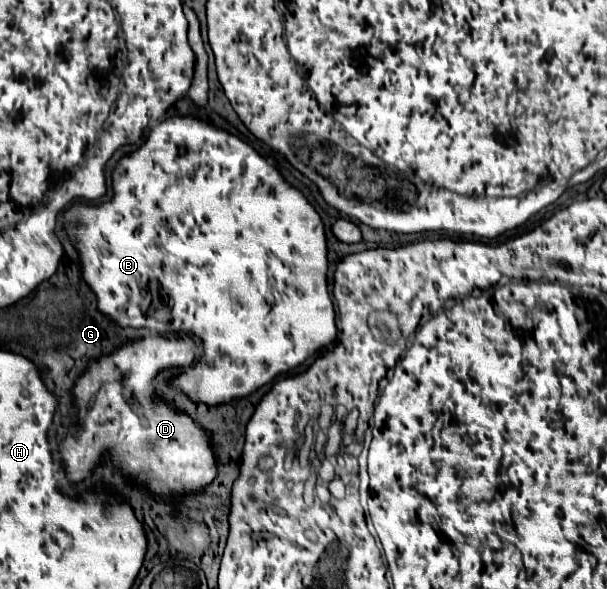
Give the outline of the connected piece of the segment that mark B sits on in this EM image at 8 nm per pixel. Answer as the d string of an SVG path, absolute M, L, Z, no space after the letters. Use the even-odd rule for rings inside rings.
M169 118L161 124L157 124L145 144L131 152L129 156L121 158L117 168L113 170L113 200L105 202L101 206L83 206L77 204L71 210L65 212L65 230L73 238L73 246L79 252L81 258L81 272L85 272L87 284L93 288L97 296L99 310L115 320L119 326L131 326L131 328L149 328L155 332L187 332L187 334L199 334L199 338L205 344L203 358L197 366L191 366L191 370L183 372L181 376L173 378L171 384L185 392L193 402L203 404L225 404L233 398L247 396L255 392L259 386L271 382L277 374L287 372L289 368L299 366L303 360L313 356L317 348L331 344L337 338L337 324L335 324L335 312L333 302L327 292L327 242L323 224L317 216L314 207L305 196L297 190L289 190L291 186L281 178L275 166L271 166L265 158L261 158L249 144L241 142L237 136L211 126L209 122L201 122L197 118ZM153 288L159 288L159 296L167 300L167 318L153 308Z

